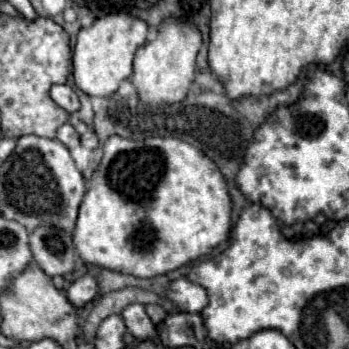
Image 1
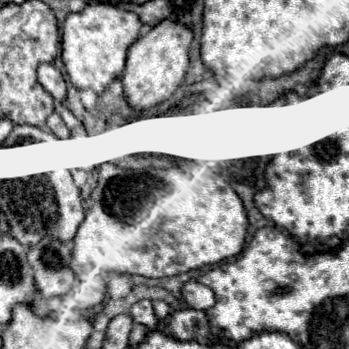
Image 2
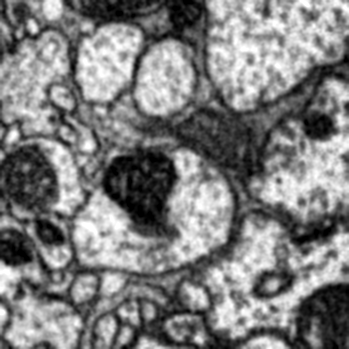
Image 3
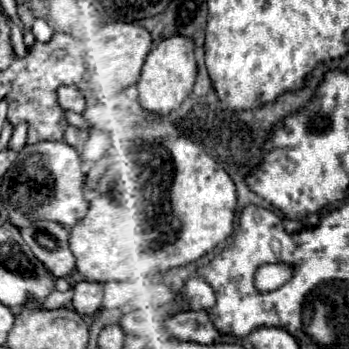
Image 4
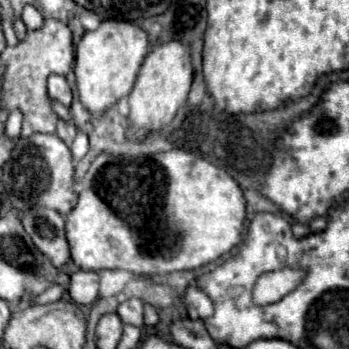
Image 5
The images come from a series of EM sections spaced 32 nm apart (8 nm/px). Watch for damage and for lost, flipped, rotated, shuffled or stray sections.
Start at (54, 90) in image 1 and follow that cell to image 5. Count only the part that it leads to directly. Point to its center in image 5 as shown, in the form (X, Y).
(57, 87)

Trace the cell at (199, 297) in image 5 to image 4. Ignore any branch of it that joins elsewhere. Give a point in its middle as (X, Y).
(201, 296)

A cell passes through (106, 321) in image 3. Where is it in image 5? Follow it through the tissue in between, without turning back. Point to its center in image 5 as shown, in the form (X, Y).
(108, 333)

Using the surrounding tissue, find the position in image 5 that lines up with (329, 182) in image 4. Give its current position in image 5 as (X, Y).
(337, 183)

